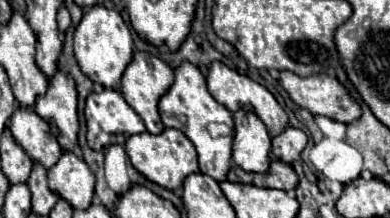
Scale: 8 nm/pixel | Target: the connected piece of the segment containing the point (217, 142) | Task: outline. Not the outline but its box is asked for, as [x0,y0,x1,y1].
[159,61,233,181]

